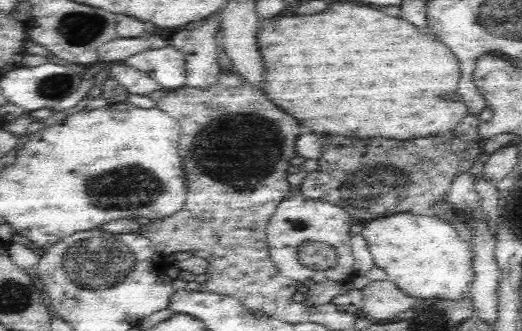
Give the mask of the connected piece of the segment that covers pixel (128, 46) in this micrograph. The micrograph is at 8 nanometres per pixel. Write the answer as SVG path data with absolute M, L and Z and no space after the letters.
M136 37L136 39L116 39L106 45L102 44L97 51L99 62L126 61L140 51L148 49L160 49L168 45L162 37Z

